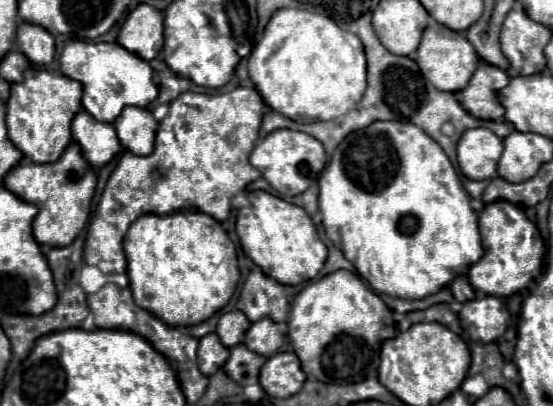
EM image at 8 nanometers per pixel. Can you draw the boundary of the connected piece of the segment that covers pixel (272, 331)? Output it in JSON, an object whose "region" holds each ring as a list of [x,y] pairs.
{"region":[[[269,317],[253,323],[249,327],[249,333],[245,333],[245,345],[251,351],[265,355],[265,357],[277,353],[281,343],[283,343],[283,335],[279,331],[279,325],[275,321],[271,321]]]}

